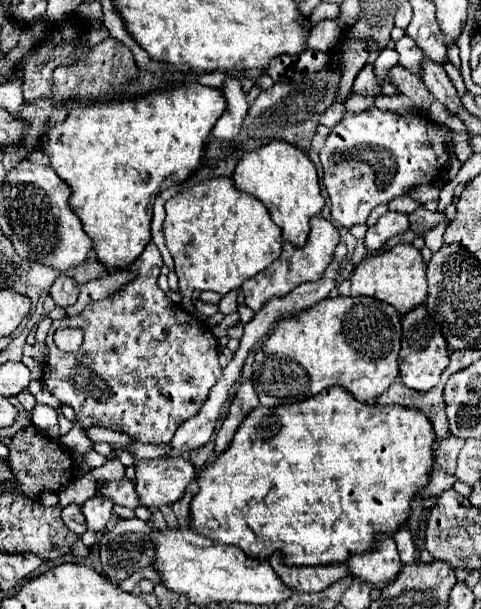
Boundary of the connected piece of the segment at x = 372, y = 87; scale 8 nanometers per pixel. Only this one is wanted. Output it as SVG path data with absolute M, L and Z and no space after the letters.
M366 65L366 67L358 73L358 77L356 77L354 85L352 85L350 95L354 95L354 93L364 95L364 97L376 97L376 95L380 93L380 85L378 85L378 81L376 81L376 77L374 77L374 67L372 67L372 65Z

